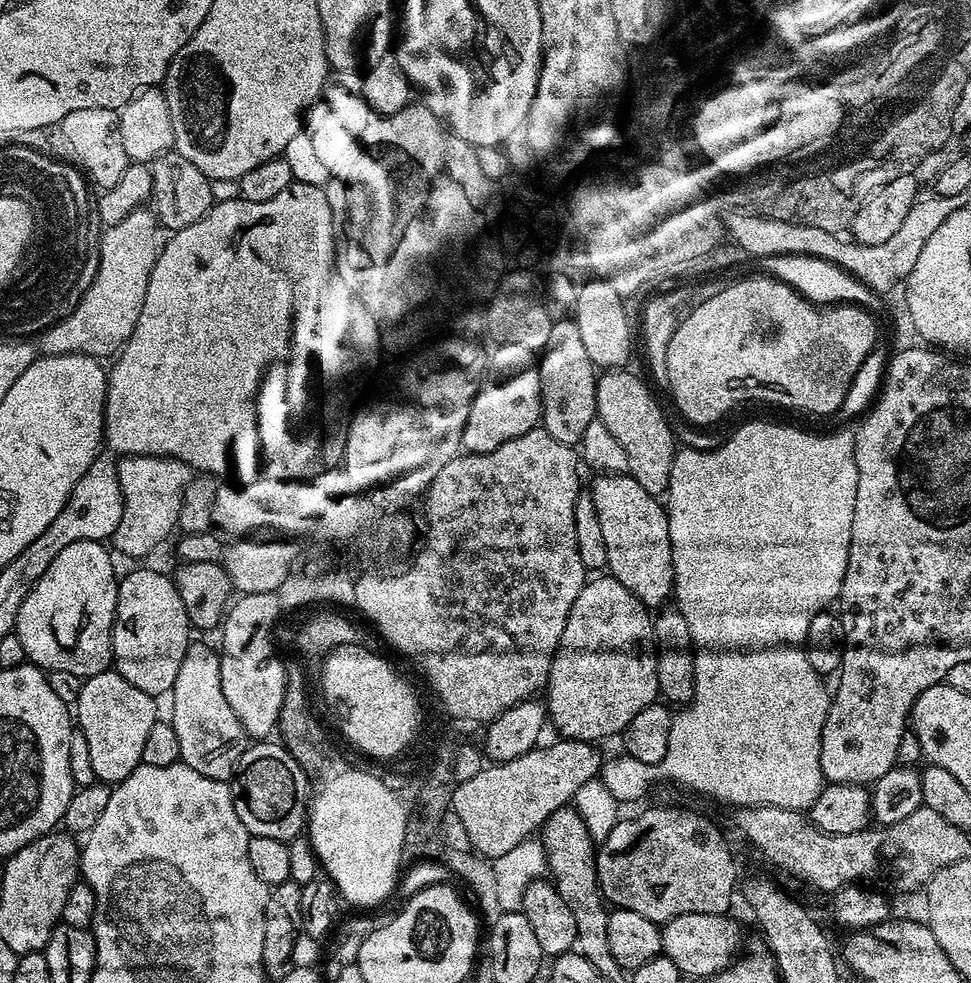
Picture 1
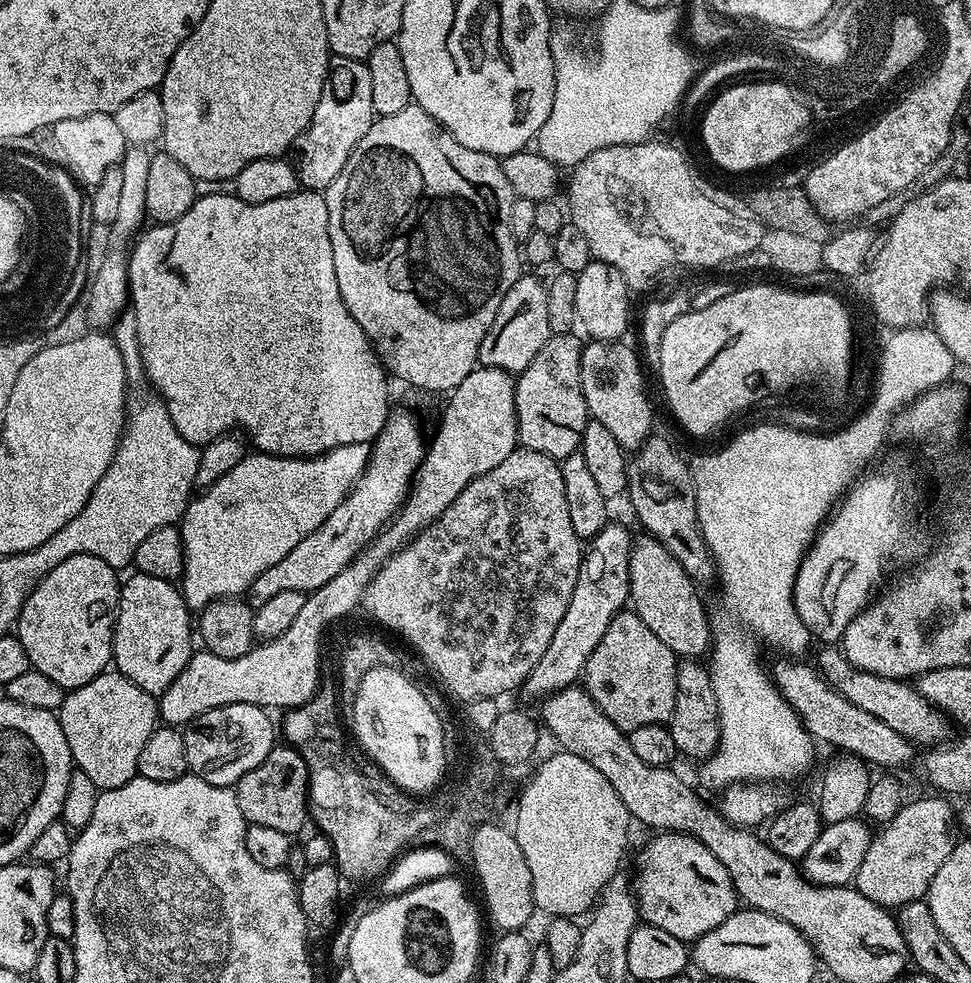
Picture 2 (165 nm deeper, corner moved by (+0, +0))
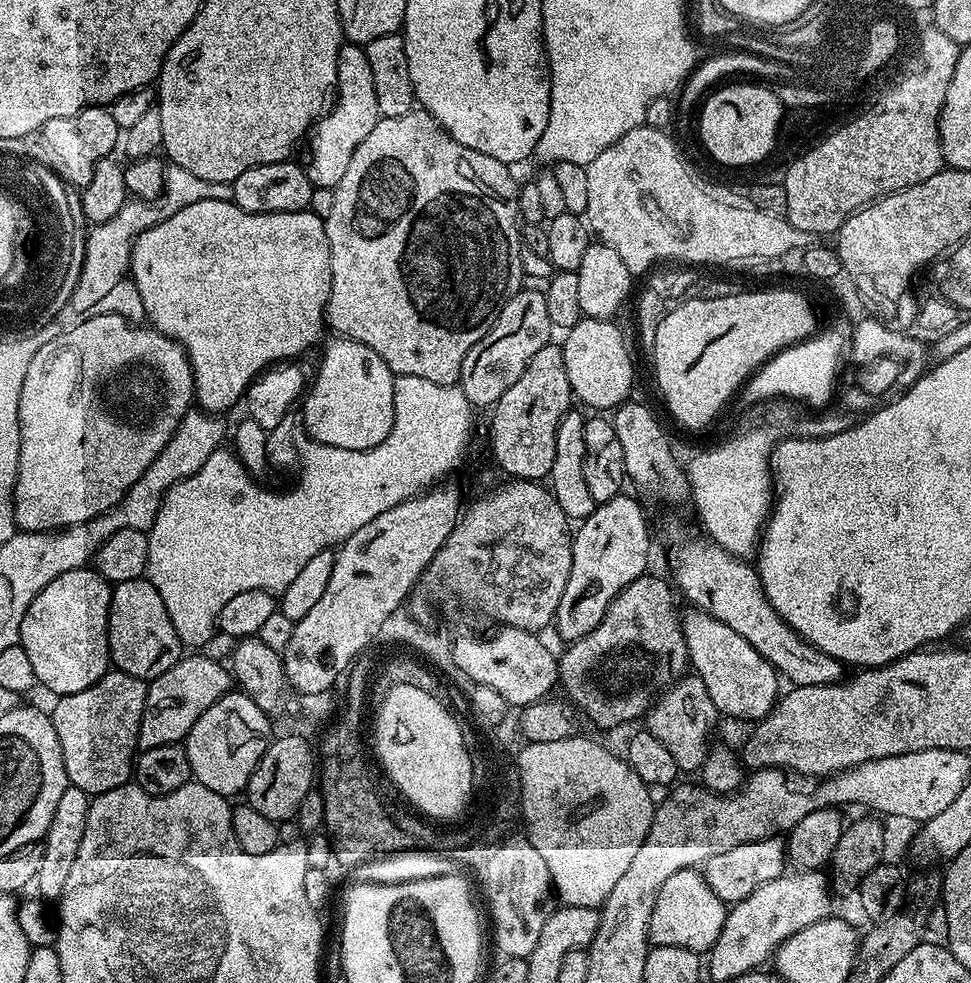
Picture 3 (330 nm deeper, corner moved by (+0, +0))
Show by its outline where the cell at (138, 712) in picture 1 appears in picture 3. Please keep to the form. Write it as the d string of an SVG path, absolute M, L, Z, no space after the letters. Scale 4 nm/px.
M109 670L94 686L55 701L50 715L54 734L58 734L62 746L62 762L71 787L95 798L129 783L138 752L138 726L147 697L145 681L125 672Z

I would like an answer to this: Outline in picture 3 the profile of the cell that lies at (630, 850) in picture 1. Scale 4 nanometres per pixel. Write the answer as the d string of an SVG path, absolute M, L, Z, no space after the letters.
M683 868L678 870L678 874L670 874L670 878L666 878L666 882L662 882L662 890L658 890L658 898L654 902L650 914L649 941L655 946L682 946L691 952L707 953L718 941L728 911L726 905L718 898L718 894L714 894L714 890L710 890L703 871L696 868Z

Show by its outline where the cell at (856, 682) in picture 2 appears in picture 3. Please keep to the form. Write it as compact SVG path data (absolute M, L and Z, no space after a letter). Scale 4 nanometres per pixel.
M676 528L672 532L672 537L668 540L668 568L672 571L672 582L677 591L682 592L683 596L691 603L697 611L710 614L719 621L725 622L732 630L735 630L770 662L777 673L789 685L792 686L826 686L827 684L839 684L845 679L846 668L839 660L830 658L822 650L815 648L806 638L802 638L789 626L782 617L770 606L766 598L764 588L760 585L760 572L755 567L752 568L739 556L731 556L721 544L716 544L709 540L707 535L699 531L690 533L686 528Z

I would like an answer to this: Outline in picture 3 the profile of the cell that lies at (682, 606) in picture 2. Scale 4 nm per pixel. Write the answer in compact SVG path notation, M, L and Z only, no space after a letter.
M688 610L688 613L685 611L680 621L680 628L683 630L691 671L702 682L702 686L706 686L706 694L710 694L710 702L714 702L717 713L721 717L733 716L736 720L752 720L751 722L763 720L782 692L781 681L772 664L766 662L766 658L762 658L762 654L758 654L758 650L754 650L754 646L750 646L746 638L742 638L725 622L719 621L708 613L697 610Z

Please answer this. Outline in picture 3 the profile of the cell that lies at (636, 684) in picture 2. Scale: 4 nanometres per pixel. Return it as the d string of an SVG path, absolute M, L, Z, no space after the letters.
M681 675L675 683L665 688L648 709L647 720L647 732L654 734L654 738L658 738L662 746L666 746L674 762L678 762L681 773L695 773L703 766L704 759L710 751L708 739L716 728L718 713L714 702L710 702L710 694L706 694L706 686L702 686L702 682L696 675Z

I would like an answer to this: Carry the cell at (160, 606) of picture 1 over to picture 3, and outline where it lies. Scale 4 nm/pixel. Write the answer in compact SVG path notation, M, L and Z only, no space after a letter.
M146 579L115 585L108 611L108 655L115 671L125 672L145 682L157 680L182 658L182 645L166 614L158 590Z

